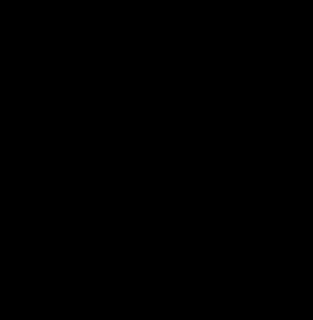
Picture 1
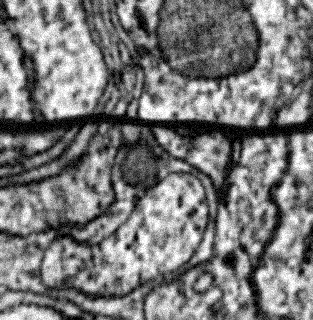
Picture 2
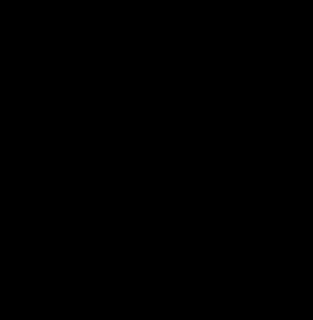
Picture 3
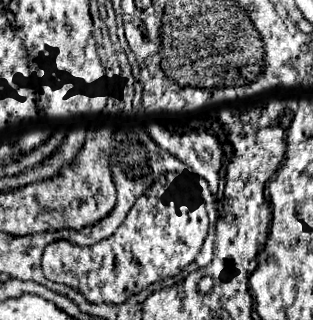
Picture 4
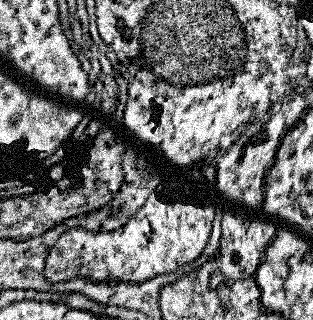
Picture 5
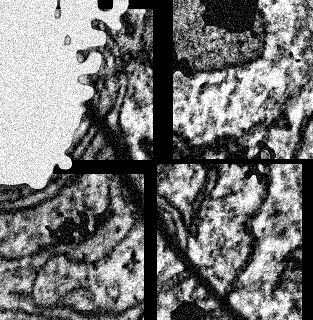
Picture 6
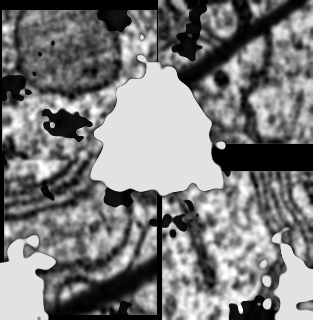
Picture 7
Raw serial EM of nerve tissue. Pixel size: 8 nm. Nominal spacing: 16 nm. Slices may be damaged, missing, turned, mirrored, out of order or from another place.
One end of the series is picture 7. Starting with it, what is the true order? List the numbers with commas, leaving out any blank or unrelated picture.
7, 4, 2, 6, 5

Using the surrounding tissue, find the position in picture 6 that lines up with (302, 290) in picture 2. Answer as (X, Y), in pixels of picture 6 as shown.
(274, 315)

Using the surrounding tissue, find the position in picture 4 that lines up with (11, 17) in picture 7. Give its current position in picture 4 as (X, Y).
(157, 11)

